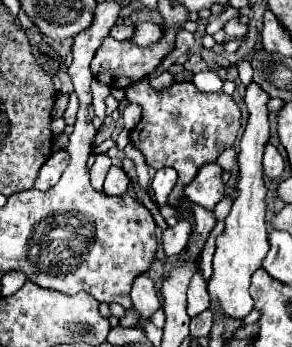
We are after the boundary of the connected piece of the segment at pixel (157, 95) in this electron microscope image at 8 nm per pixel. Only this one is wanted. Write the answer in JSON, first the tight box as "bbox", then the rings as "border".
{"bbox":[126,81,240,225],"border":[[[148,81],[134,83],[126,87],[126,99],[142,107],[142,119],[132,131],[132,143],[142,151],[146,163],[154,169],[172,167],[178,173],[176,187],[168,195],[168,205],[180,211],[180,219],[194,225],[194,215],[190,211],[184,187],[196,177],[198,169],[206,163],[218,159],[218,155],[230,147],[240,129],[240,109],[230,95],[224,91],[202,93],[192,83],[172,83],[164,91],[150,89]]]}

